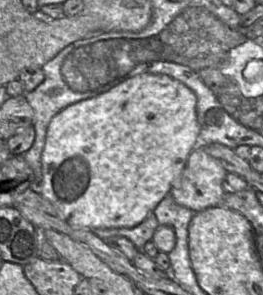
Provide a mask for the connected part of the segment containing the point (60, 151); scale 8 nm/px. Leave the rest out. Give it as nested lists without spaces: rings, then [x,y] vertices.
[[[143,73],[107,92],[67,106],[48,126],[38,191],[74,228],[95,230],[139,225],[170,192],[189,154],[199,144],[196,105],[196,94],[179,80],[165,74]]]

